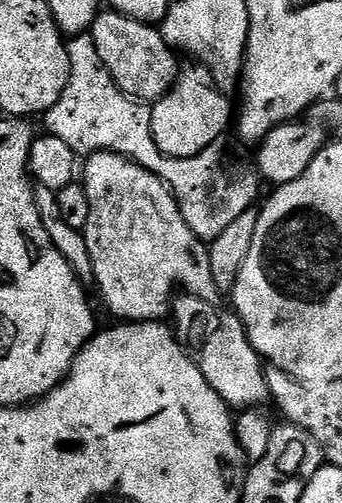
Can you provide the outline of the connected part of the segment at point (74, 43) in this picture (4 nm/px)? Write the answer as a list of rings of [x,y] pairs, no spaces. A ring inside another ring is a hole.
[[[89,34],[72,36],[66,41],[66,45],[71,67],[69,82],[65,86],[61,98],[57,98],[54,106],[45,113],[46,135],[61,138],[61,142],[66,142],[80,157],[86,158],[93,152],[116,152],[118,156],[126,156],[127,159],[134,160],[145,170],[157,174],[157,178],[161,178],[171,187],[171,193],[175,195],[175,201],[179,204],[181,214],[185,214],[185,222],[189,222],[193,234],[197,234],[204,242],[215,240],[217,234],[224,232],[239,215],[245,214],[245,210],[256,207],[257,201],[260,199],[260,177],[252,169],[251,173],[243,164],[234,168],[230,158],[227,157],[226,143],[211,144],[205,150],[201,150],[201,154],[197,154],[193,158],[164,156],[163,151],[159,149],[153,138],[152,105],[127,96],[115,85],[109,70],[101,62],[101,54],[97,54],[97,46],[93,42],[93,38]]]

